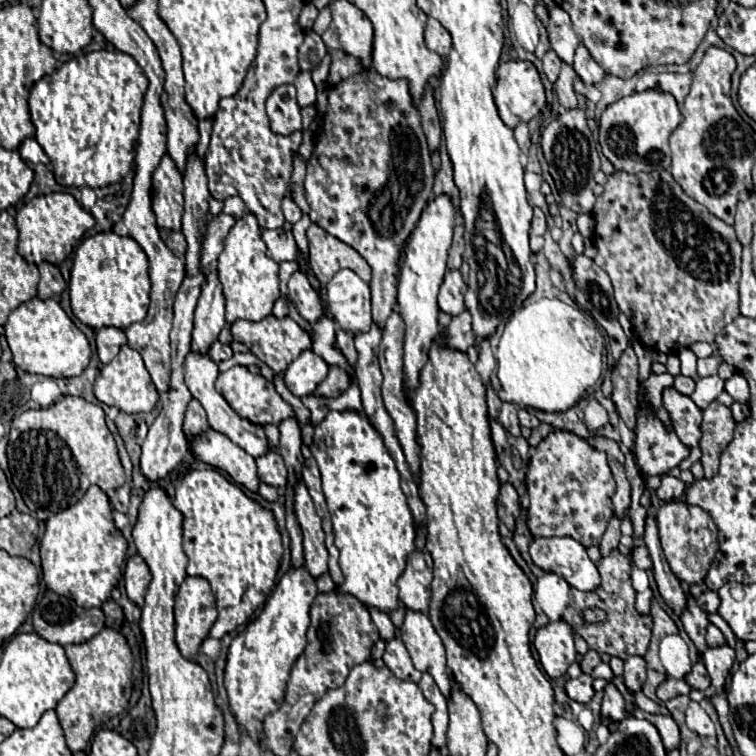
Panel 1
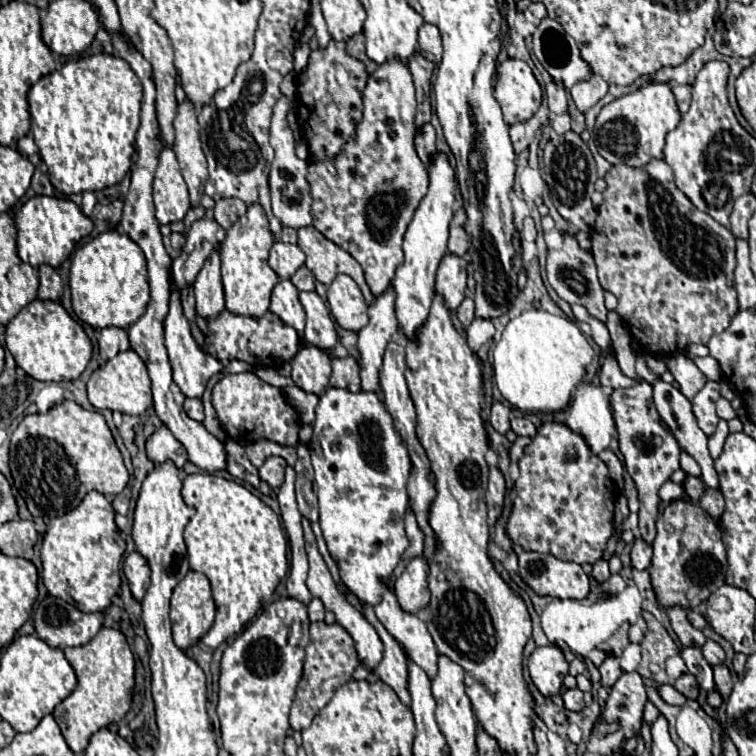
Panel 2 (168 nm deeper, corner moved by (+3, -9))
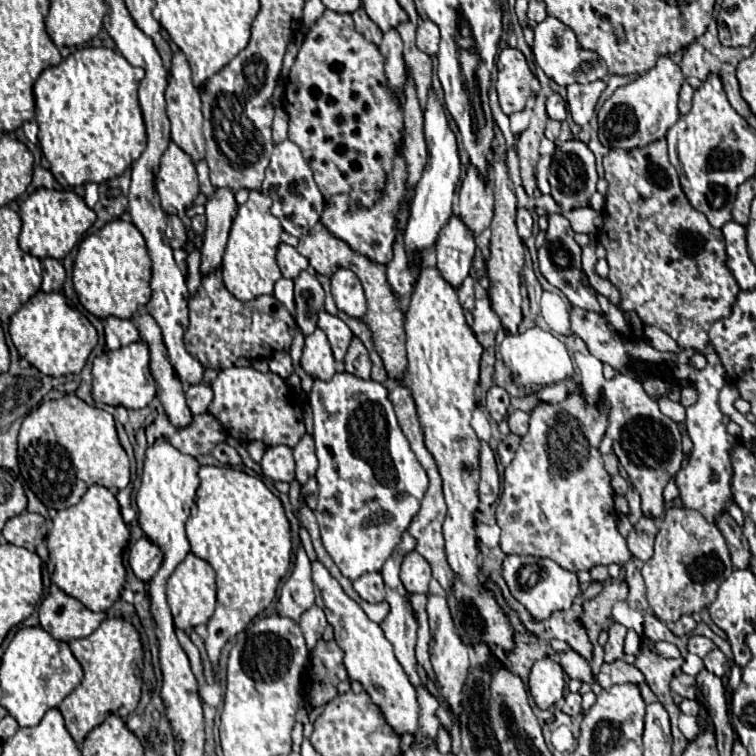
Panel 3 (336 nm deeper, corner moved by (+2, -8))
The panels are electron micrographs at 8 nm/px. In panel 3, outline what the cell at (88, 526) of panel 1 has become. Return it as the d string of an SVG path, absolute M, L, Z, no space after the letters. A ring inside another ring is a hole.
M92 485L78 505L58 511L46 535L50 559L48 573L54 585L66 595L78 599L90 611L108 611L120 597L126 581L122 561L124 547L128 545L130 531L122 521L118 501L112 491L102 485Z

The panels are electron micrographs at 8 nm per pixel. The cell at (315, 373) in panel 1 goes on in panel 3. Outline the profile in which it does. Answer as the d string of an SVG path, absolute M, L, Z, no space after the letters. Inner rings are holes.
M316 329L312 335L306 337L306 345L302 351L300 367L312 377L320 381L330 381L336 373L336 361L322 329Z

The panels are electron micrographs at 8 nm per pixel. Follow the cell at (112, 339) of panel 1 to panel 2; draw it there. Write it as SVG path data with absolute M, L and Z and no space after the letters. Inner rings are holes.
M109 326L109 328L103 328L99 332L99 354L101 354L103 362L109 360L109 358L113 358L115 354L119 354L123 350L129 350L127 330Z

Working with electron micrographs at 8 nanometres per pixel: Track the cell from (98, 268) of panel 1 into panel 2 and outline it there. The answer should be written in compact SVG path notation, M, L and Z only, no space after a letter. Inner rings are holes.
M109 230L77 248L71 260L71 300L79 320L93 328L129 328L143 316L149 302L147 264L143 250L123 232Z

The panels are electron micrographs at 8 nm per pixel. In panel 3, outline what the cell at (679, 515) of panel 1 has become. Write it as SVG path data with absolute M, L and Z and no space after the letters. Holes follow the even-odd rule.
M670 507L666 511L664 519L658 523L654 555L642 567L648 603L654 615L664 623L676 621L682 613L696 613L708 607L720 583L726 581L732 571L734 565L730 563L730 553L720 529L708 523L698 511L686 507Z

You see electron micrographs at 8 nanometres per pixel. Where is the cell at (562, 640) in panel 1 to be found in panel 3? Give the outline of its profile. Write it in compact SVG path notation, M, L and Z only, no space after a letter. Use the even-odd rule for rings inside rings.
M544 657L532 665L530 693L540 709L550 709L564 695L564 669L558 661Z

